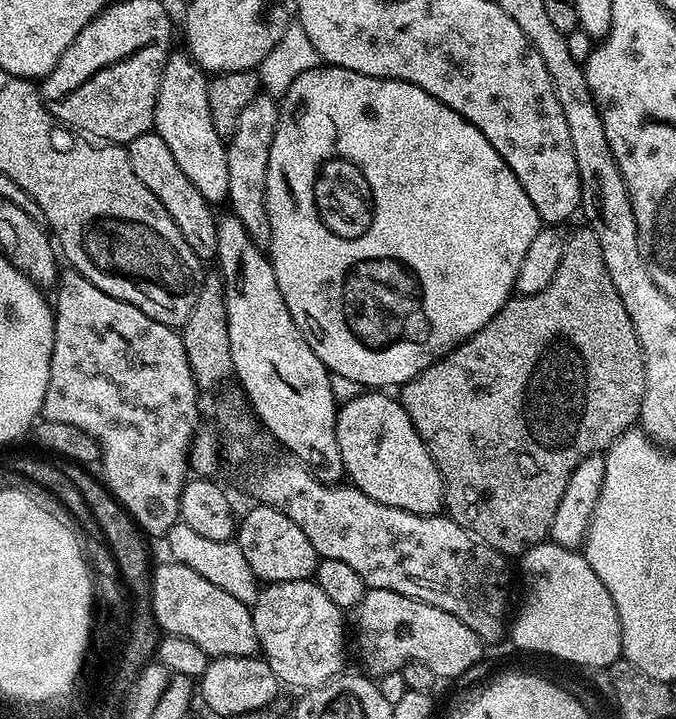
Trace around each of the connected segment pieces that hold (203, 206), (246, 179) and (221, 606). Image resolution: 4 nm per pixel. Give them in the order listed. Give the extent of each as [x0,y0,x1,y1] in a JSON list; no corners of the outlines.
[[126,130,218,261],[226,94,280,249],[152,563,261,658]]

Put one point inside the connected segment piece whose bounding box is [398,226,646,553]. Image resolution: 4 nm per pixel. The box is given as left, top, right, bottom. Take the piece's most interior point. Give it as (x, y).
(554, 378)

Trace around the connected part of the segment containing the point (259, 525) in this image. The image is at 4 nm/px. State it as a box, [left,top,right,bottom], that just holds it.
[234,503,318,585]

